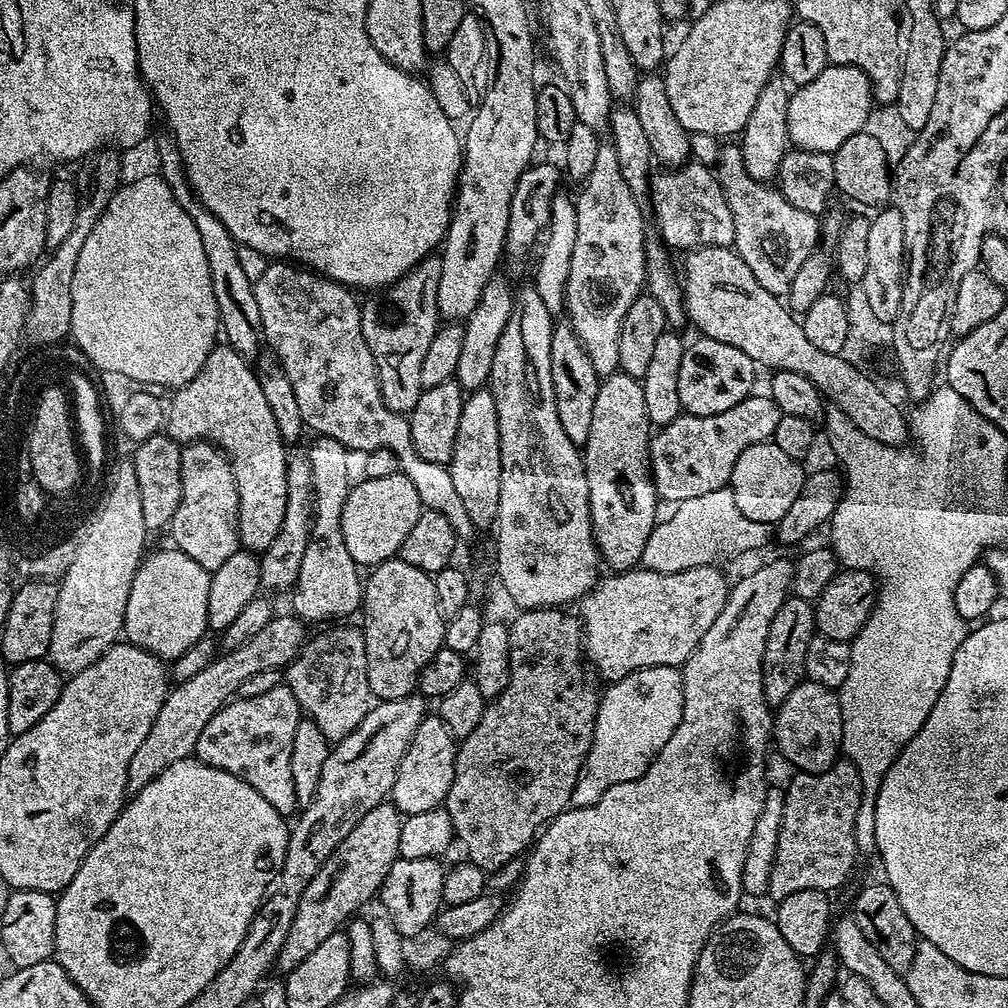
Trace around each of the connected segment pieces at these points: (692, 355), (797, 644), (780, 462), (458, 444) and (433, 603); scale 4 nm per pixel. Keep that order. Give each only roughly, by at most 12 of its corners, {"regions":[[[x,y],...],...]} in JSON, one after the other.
{"regions":[[[689,343],[678,402],[722,414],[753,395],[758,364],[735,346]],[[813,601],[782,602],[764,651],[762,686],[779,706],[805,679]],[[775,442],[738,454],[730,481],[746,518],[774,526],[804,485]],[[465,395],[446,467],[466,514],[491,529],[502,490],[498,406]],[[393,558],[362,584],[366,678],[406,699],[444,647],[431,575]]]}

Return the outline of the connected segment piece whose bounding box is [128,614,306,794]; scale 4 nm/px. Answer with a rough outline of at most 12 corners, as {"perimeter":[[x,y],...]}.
{"perimeter":[[273,615],[250,642],[169,691],[130,758],[129,793],[195,753],[246,678],[287,669],[305,621]]}

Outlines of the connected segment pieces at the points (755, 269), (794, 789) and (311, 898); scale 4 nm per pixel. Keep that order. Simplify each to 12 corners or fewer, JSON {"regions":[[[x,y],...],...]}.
{"regions":[[[739,147],[714,171],[735,252],[783,297],[820,220],[750,178]],[[846,758],[795,773],[767,899],[835,893],[858,849]],[[402,814],[363,815],[298,902],[278,968],[292,972],[400,859]]]}

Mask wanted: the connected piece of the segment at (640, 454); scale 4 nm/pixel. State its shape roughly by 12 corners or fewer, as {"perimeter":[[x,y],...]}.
{"perimeter":[[601,379],[582,445],[592,539],[612,570],[656,529],[642,383]]}

